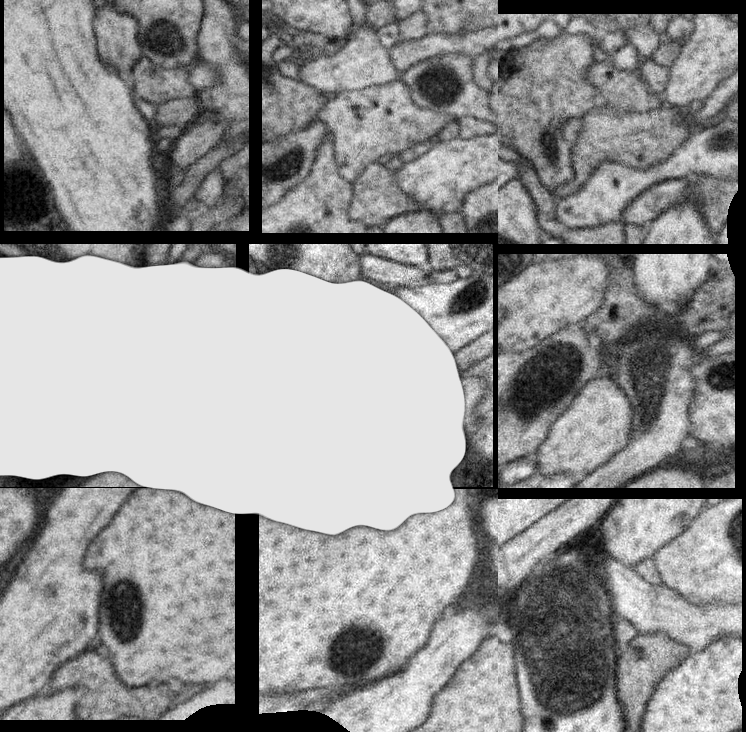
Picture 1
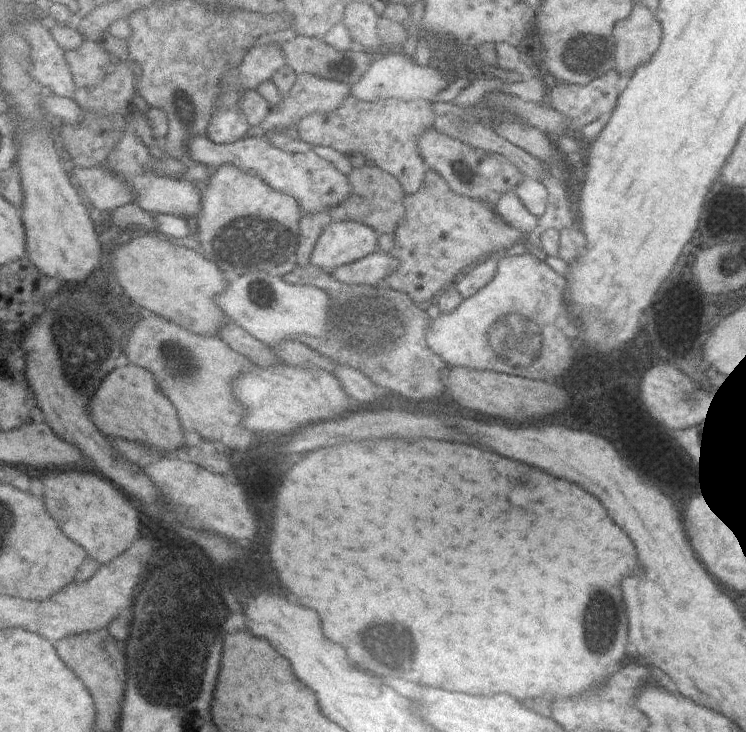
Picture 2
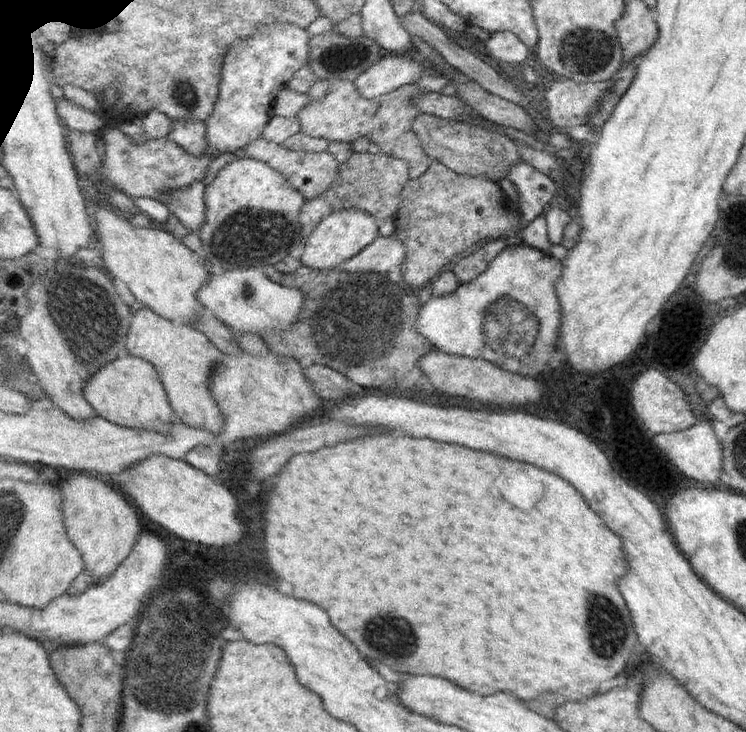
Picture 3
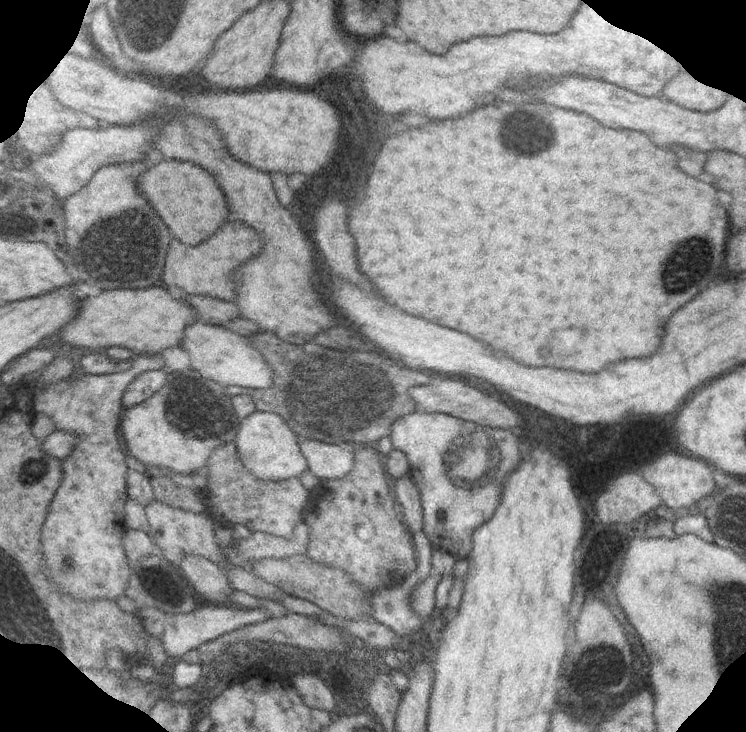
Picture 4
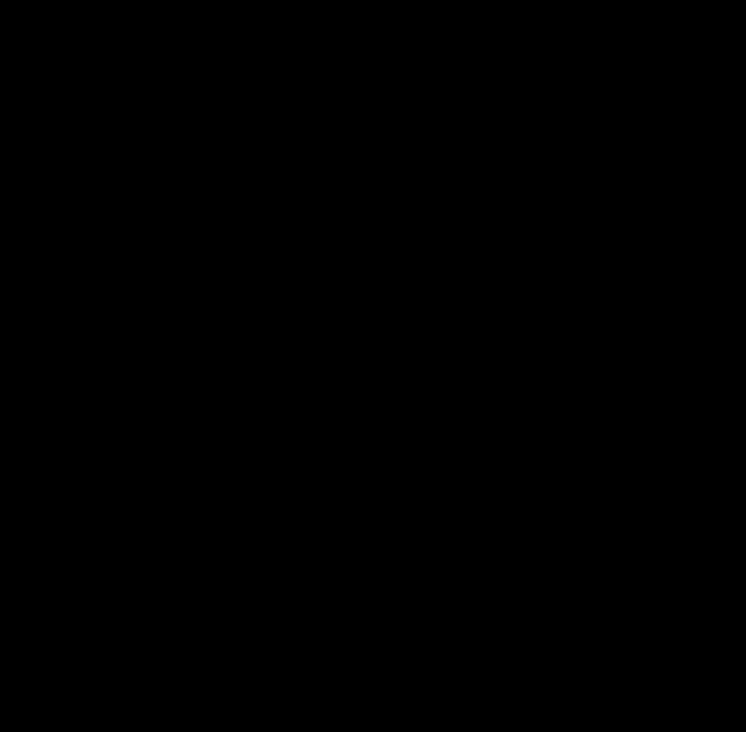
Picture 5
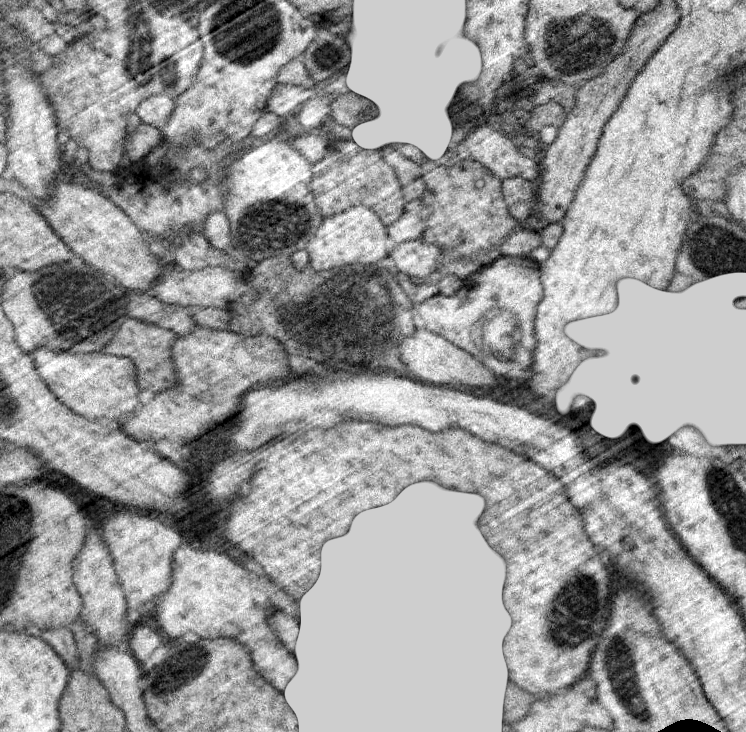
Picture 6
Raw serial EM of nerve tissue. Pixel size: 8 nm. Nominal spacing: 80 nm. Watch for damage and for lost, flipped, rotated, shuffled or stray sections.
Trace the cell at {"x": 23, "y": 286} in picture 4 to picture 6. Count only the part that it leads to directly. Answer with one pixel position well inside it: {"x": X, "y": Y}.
{"x": 1, "y": 232}

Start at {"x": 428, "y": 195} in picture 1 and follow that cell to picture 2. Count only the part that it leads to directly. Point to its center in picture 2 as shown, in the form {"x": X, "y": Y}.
{"x": 316, "y": 186}

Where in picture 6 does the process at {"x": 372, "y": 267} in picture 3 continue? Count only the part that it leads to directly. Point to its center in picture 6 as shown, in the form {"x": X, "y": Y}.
{"x": 414, "y": 259}

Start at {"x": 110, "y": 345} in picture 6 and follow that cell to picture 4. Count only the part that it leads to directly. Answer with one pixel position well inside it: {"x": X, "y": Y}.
{"x": 209, "y": 268}

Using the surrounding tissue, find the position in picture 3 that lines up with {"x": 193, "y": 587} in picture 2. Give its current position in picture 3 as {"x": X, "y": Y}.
{"x": 196, "y": 592}

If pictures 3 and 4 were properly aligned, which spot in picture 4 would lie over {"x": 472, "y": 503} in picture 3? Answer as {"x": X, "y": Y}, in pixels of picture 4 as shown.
{"x": 538, "y": 303}

